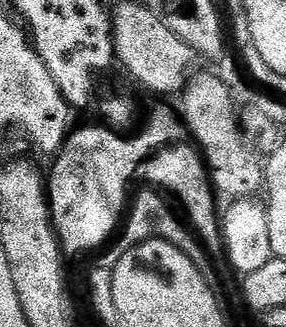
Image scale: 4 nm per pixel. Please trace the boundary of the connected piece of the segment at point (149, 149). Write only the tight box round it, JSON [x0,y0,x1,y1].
[48,108,184,256]

